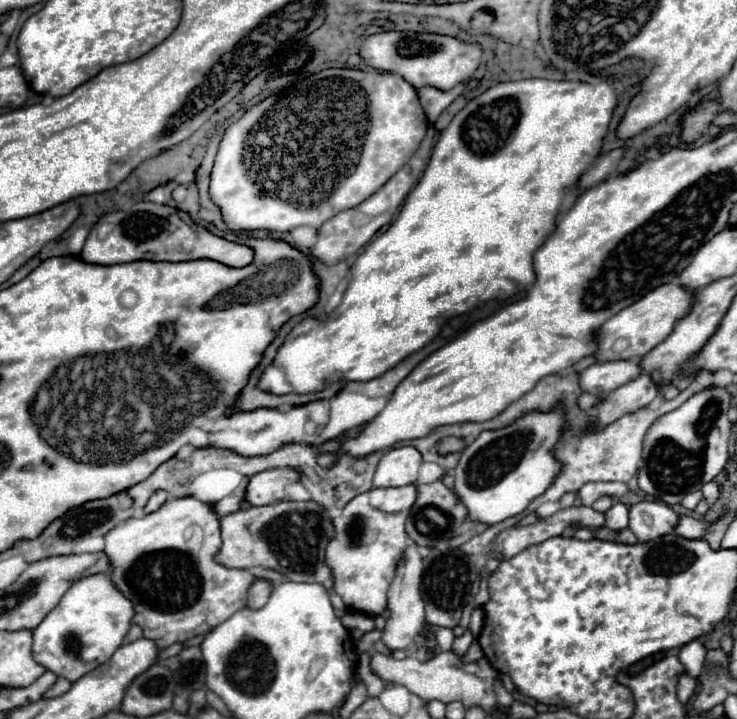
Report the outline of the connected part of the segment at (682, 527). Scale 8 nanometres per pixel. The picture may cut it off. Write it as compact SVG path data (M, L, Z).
M680 517L676 533L680 537L702 537L706 531L706 523L694 517Z

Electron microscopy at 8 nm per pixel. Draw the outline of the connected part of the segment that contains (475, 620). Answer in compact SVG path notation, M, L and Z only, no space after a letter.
M482 606L475 608L472 612L469 629L474 639L477 639L480 635L480 632L484 624L484 616L485 614Z

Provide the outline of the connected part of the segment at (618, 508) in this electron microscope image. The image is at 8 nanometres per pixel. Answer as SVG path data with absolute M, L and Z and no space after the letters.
M616 503L606 511L606 527L614 531L622 531L628 527L628 507L624 503Z

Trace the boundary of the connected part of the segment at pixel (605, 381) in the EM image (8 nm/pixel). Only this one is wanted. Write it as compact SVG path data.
M624 359L624 361L608 361L608 363L594 363L580 373L580 385L586 393L602 393L608 395L614 389L630 383L632 379L642 375L638 359Z

